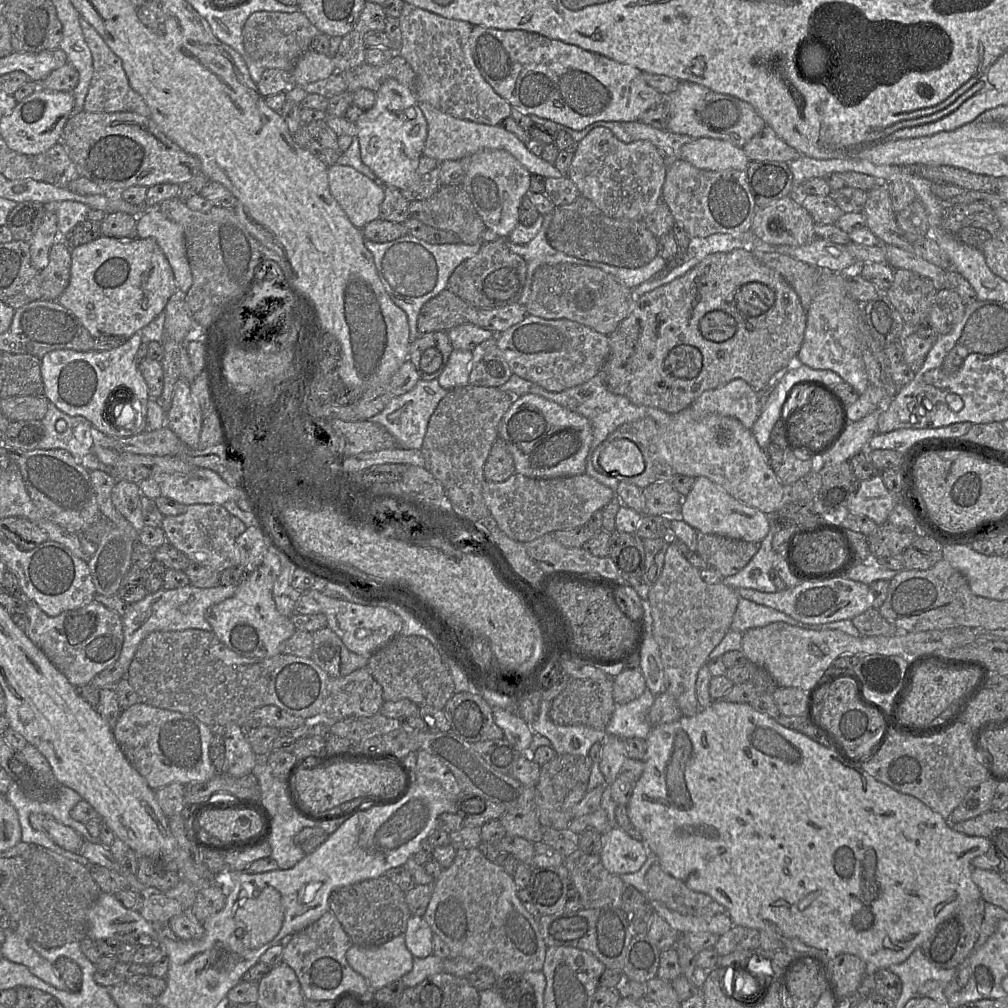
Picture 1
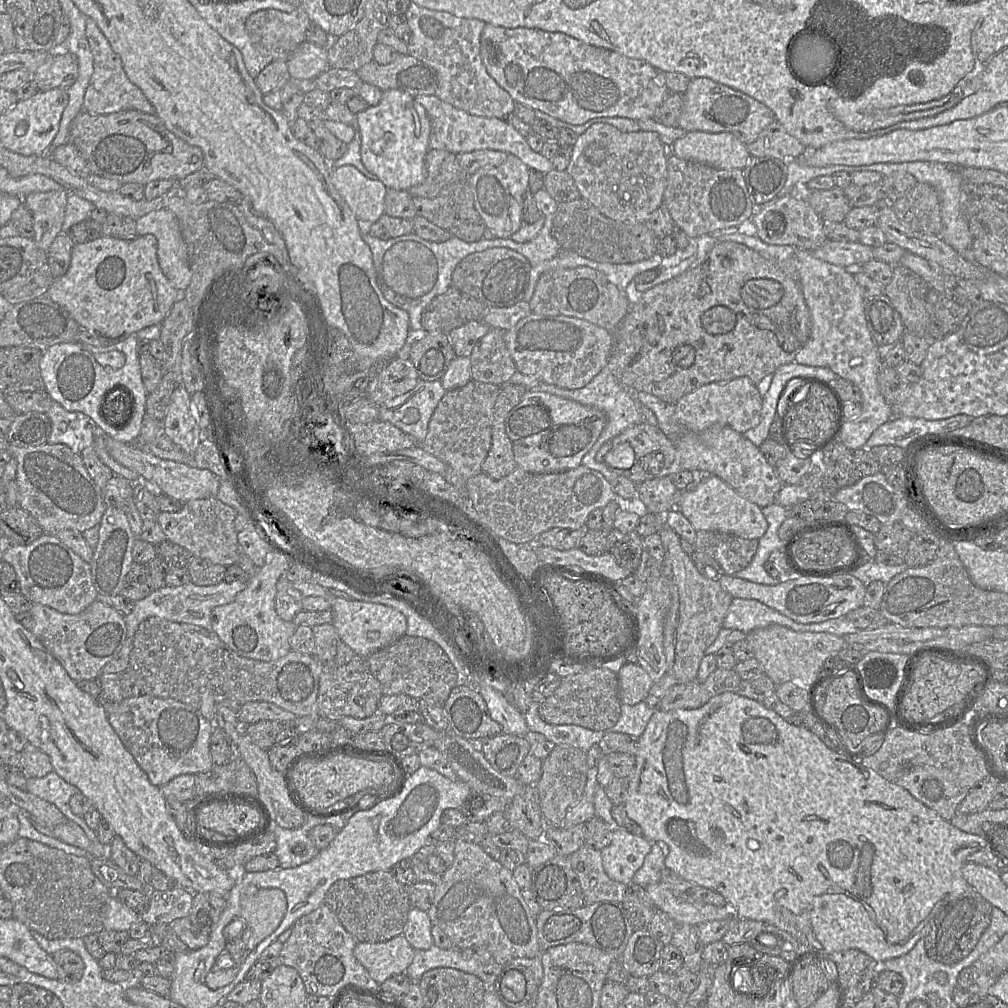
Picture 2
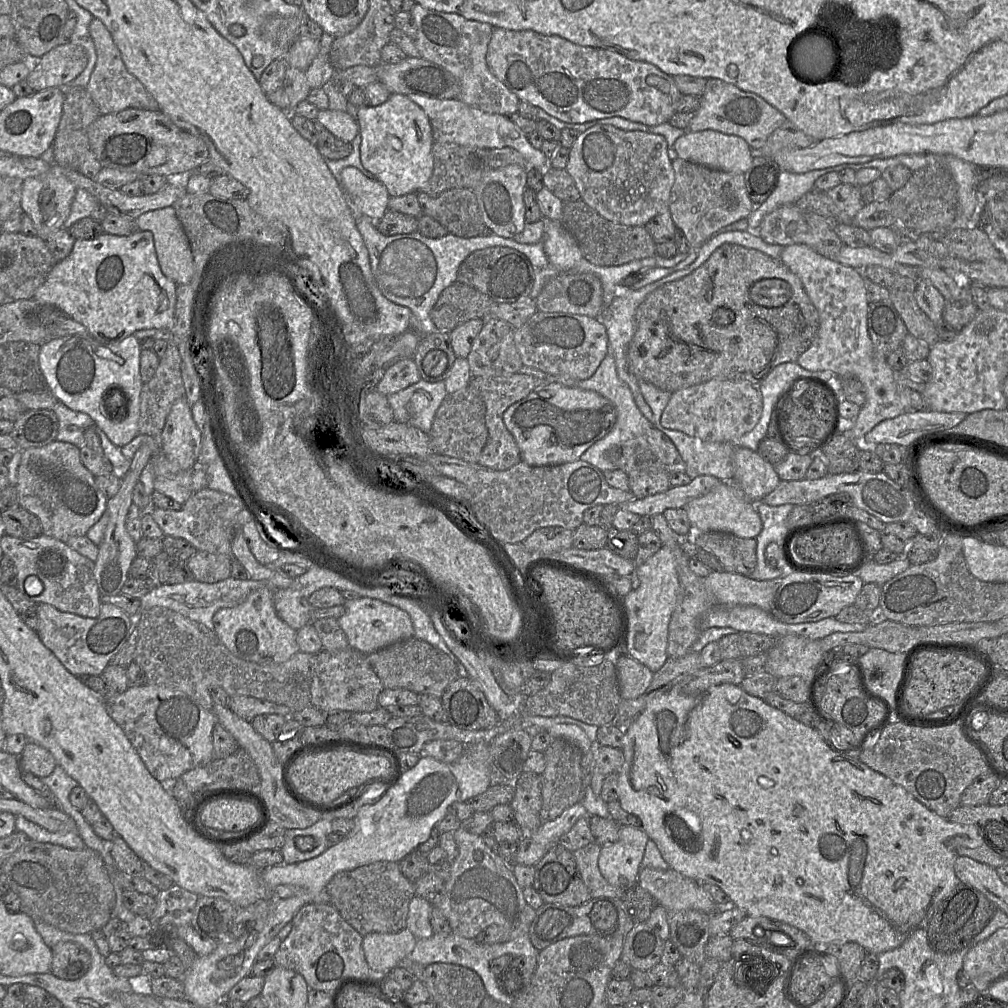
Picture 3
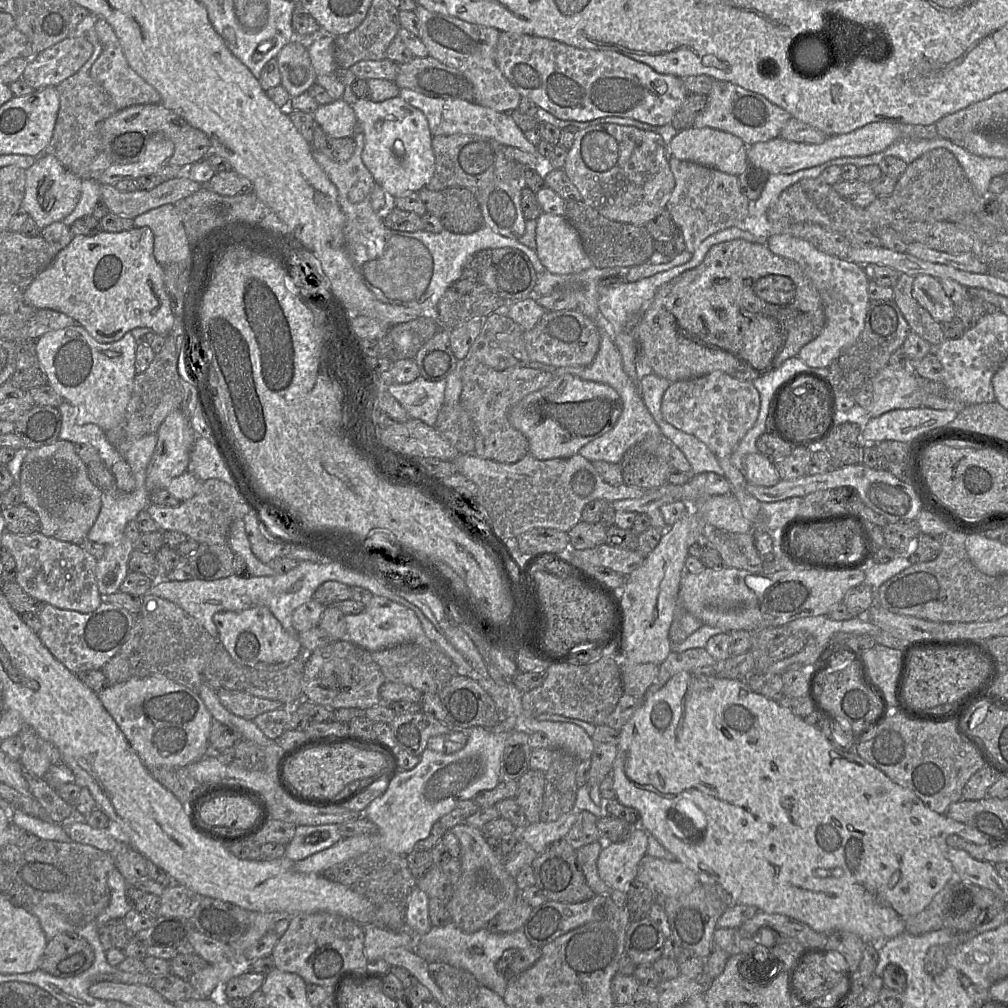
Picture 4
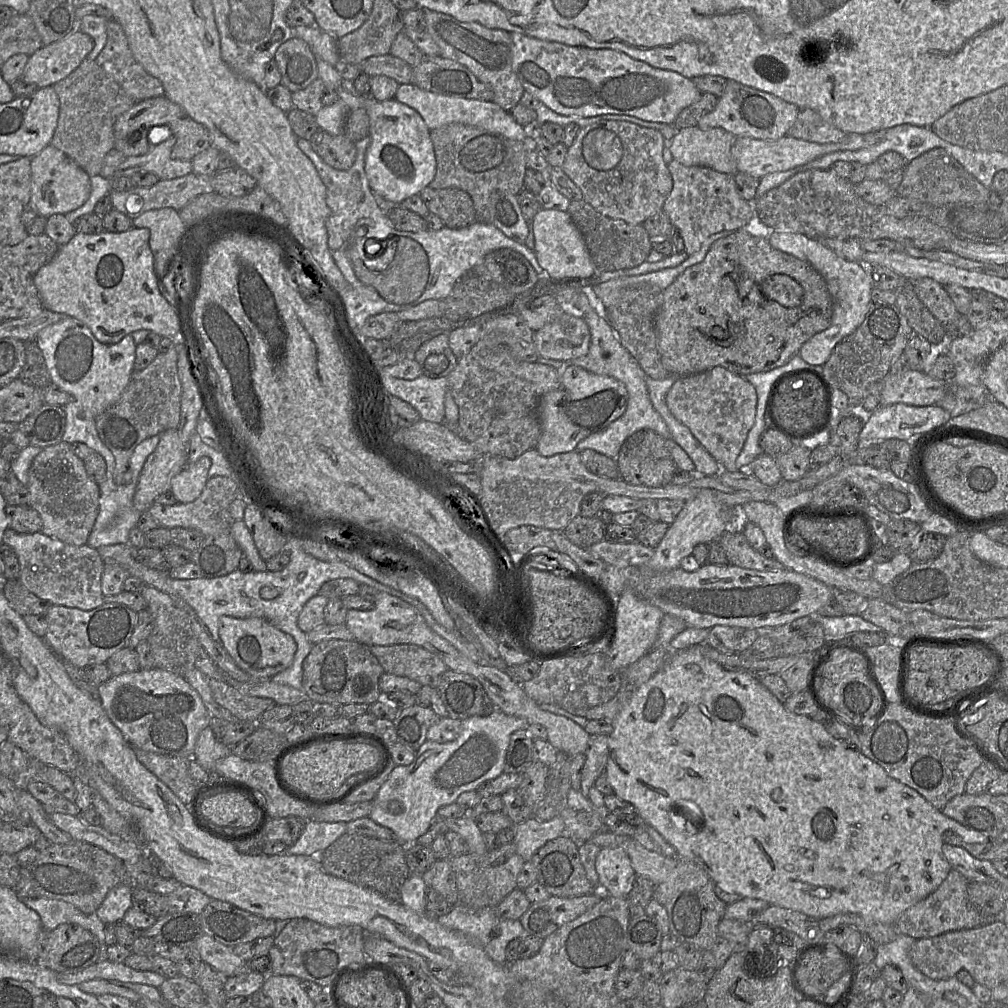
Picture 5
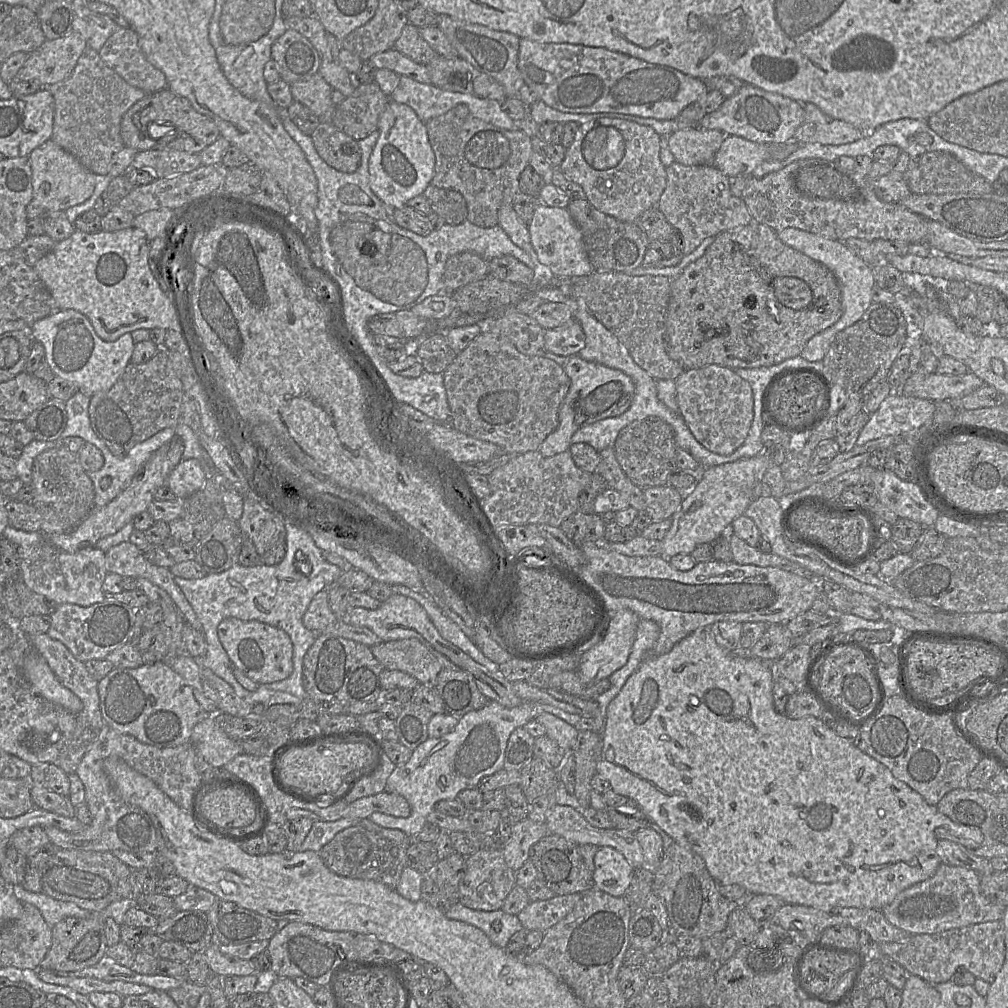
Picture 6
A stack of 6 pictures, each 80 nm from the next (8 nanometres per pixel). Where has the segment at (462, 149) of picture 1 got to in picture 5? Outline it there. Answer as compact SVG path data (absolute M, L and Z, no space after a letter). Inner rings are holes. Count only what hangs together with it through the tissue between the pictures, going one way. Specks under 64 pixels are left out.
M413 83L400 84L394 98L416 110L430 130L452 123L461 123L480 127L510 139L528 141L523 126L516 122L506 110L493 101L437 94L421 89Z

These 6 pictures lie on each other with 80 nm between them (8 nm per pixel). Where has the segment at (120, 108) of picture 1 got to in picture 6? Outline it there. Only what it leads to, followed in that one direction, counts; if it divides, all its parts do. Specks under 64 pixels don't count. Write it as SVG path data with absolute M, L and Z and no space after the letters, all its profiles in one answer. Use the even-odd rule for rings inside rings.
M120 27L98 52L109 68L148 95L167 88L164 73L147 61L139 46L138 35L130 27Z

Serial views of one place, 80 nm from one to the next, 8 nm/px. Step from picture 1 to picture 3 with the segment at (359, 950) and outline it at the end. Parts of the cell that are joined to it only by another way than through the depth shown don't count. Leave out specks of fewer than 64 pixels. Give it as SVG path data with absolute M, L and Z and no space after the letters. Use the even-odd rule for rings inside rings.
M408 930L396 933L372 932L363 936L362 949L370 968L369 981L383 981L387 974L407 959L417 939Z

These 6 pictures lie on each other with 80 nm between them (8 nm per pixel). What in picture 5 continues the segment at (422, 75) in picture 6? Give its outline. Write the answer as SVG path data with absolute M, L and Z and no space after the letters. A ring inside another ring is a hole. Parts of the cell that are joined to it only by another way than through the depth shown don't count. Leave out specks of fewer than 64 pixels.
M390 53L372 56L359 64L361 73L372 76L387 76L399 84L412 83L413 67Z

